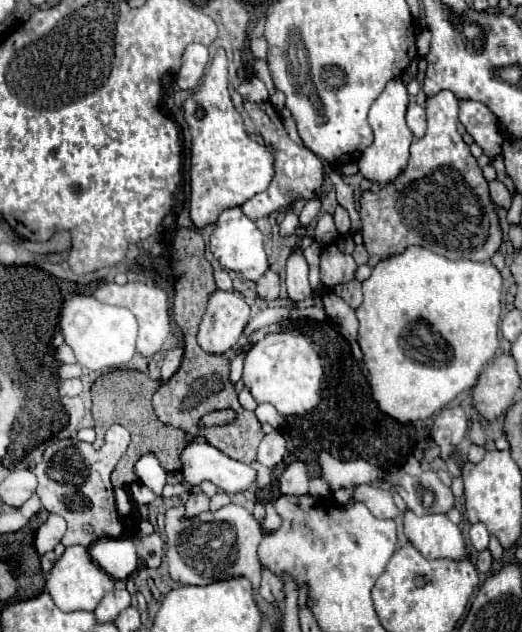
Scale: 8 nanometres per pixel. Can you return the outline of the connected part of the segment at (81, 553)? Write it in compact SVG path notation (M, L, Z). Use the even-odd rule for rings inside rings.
M71 545L65 549L65 553L55 561L45 589L51 593L55 605L61 611L77 611L77 609L85 609L85 611L93 611L97 607L97 603L103 599L103 595L107 591L113 591L113 577L109 577L89 555L89 549L83 545Z

